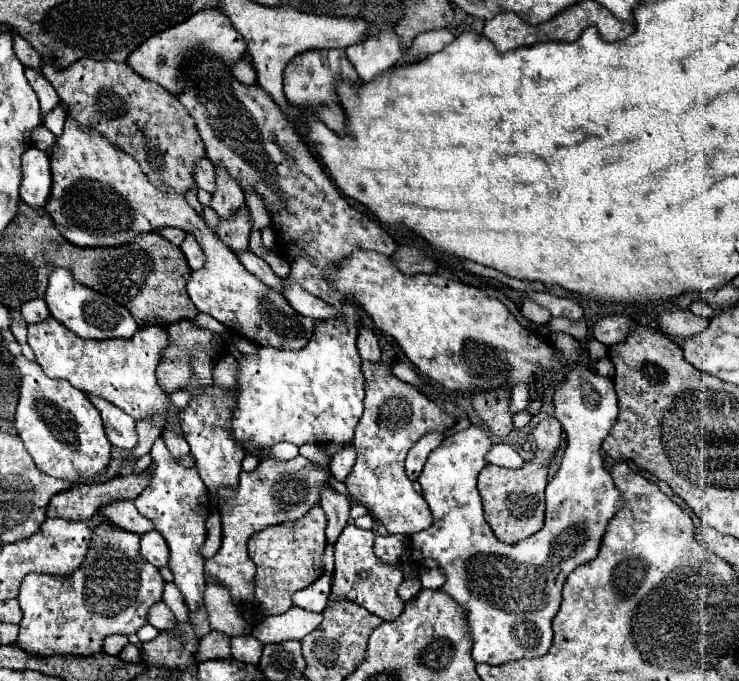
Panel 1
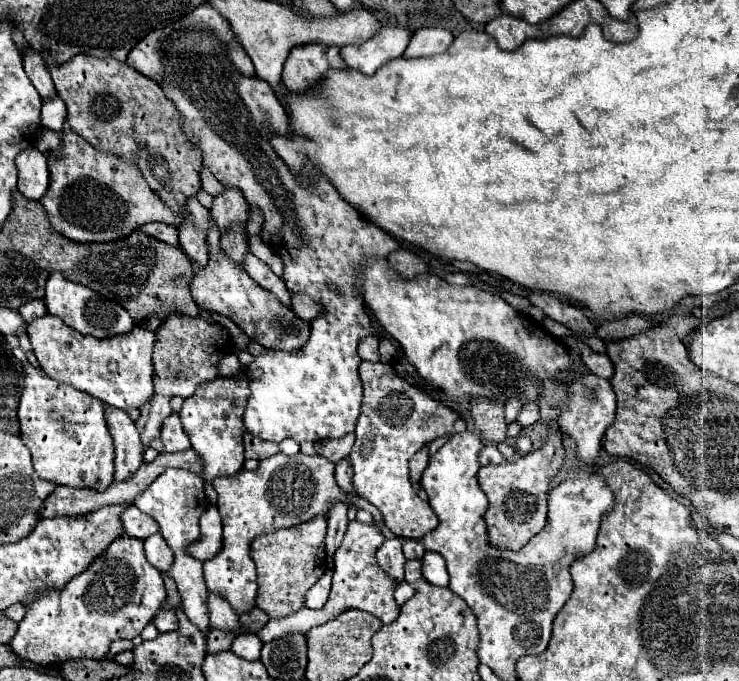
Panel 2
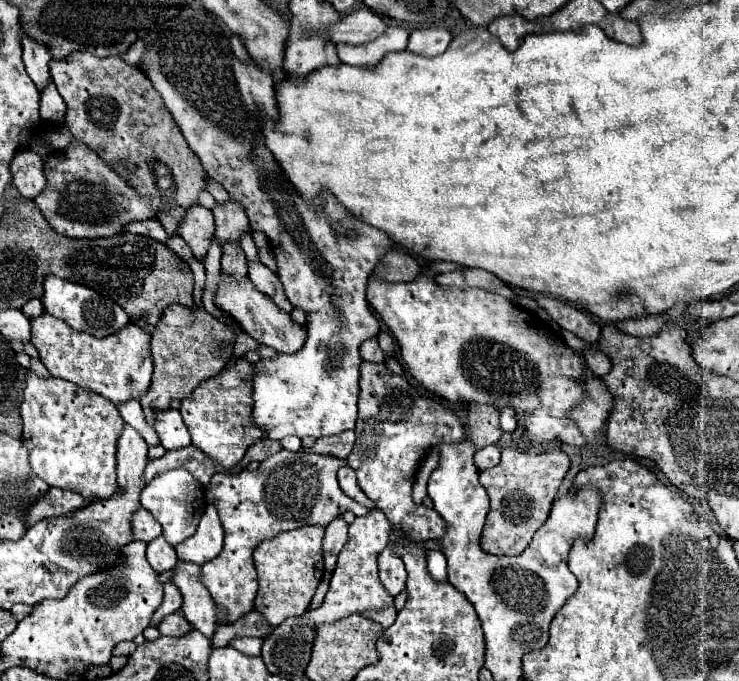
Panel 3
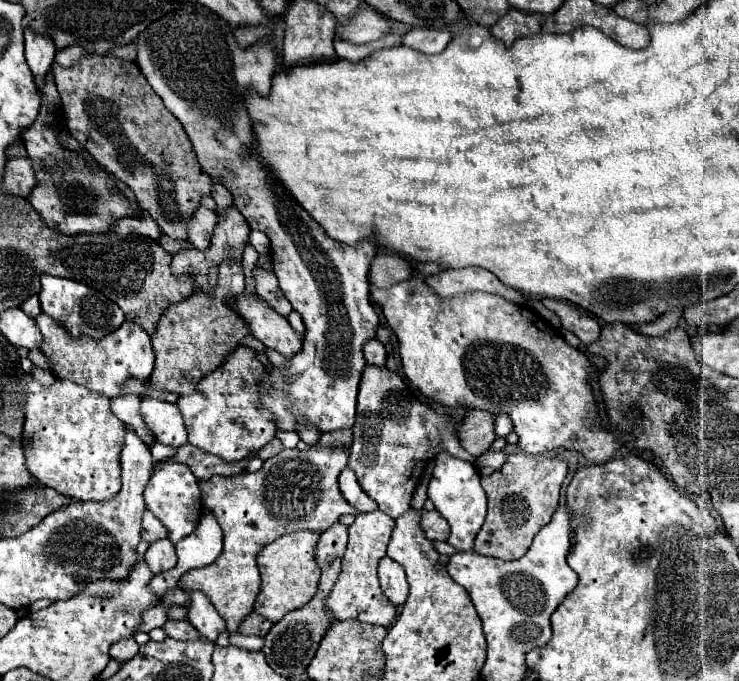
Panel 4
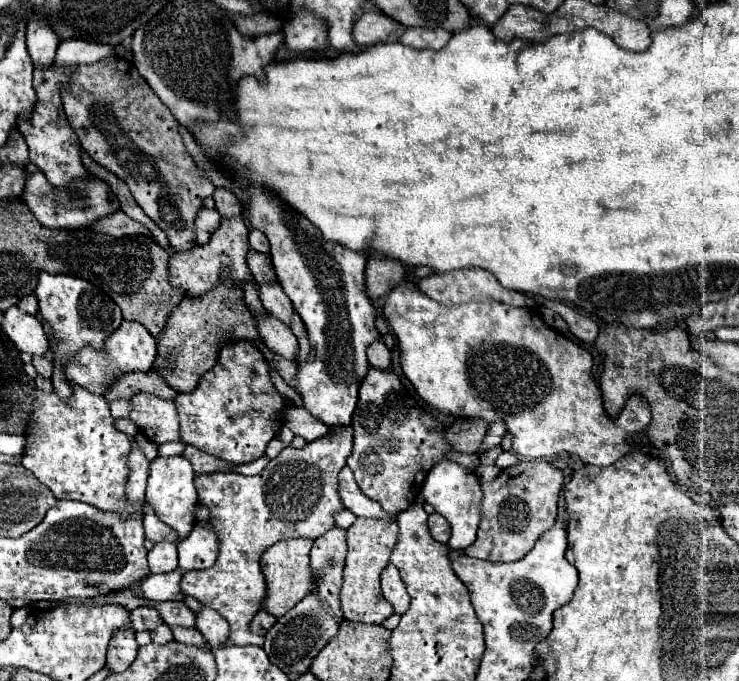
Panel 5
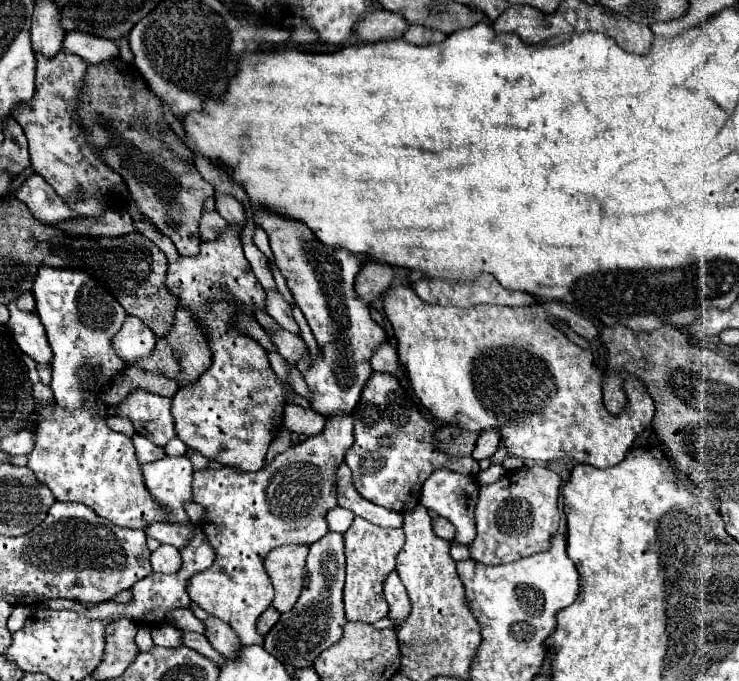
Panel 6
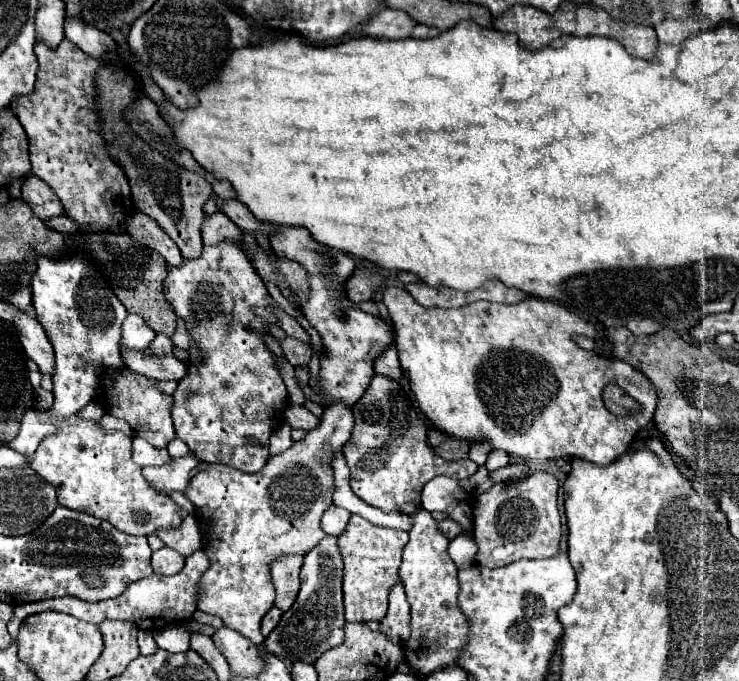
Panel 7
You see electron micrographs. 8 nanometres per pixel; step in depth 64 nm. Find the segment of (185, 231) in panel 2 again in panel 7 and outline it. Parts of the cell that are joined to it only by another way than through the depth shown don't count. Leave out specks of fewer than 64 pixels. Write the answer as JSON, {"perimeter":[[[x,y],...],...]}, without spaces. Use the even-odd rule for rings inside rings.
{"perimeter":[[[222,212],[210,214],[202,222],[202,240],[204,244],[220,244],[220,242],[240,242],[242,240],[242,230],[228,220]]]}

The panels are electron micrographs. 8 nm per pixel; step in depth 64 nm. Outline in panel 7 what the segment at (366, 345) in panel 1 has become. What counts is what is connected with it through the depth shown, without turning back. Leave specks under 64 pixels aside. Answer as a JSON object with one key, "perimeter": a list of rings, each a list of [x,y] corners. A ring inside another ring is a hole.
{"perimeter":[[[388,346],[374,360],[374,370],[376,370],[376,374],[382,374],[382,376],[388,376],[388,378],[394,378],[394,380],[398,380],[402,376],[402,368],[400,368],[400,362],[398,362],[396,346]]]}

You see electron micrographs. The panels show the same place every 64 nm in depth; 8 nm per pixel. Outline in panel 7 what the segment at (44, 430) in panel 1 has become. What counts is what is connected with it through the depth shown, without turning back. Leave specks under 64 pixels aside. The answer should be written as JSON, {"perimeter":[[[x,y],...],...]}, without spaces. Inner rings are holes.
{"perimeter":[[[72,416],[62,424],[68,426],[56,426],[54,434],[42,438],[30,464],[38,476],[54,486],[62,506],[84,510],[136,536],[150,536],[158,528],[180,526],[180,508],[144,480],[140,466],[132,460],[132,440],[128,436],[122,432],[104,432],[98,422],[80,416]]]}

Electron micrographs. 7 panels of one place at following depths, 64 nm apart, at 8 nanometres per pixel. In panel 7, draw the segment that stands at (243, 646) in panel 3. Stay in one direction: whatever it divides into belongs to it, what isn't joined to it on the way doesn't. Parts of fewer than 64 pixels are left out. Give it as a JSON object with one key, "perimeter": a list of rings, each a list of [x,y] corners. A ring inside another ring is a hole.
{"perimeter":[[[334,404],[332,408],[324,408],[322,422],[316,430],[308,432],[304,440],[294,442],[286,452],[272,456],[260,472],[246,474],[230,466],[210,464],[208,468],[198,470],[190,482],[186,498],[200,508],[196,512],[196,520],[202,530],[202,548],[210,558],[210,568],[200,576],[198,582],[198,610],[218,616],[224,626],[240,632],[256,646],[264,642],[264,636],[260,634],[260,620],[274,604],[274,584],[270,580],[268,566],[278,554],[308,554],[310,548],[322,540],[324,530],[320,526],[320,518],[324,510],[332,506],[334,494],[332,458],[350,440],[352,426],[354,416],[350,408],[344,408],[344,404]]]}

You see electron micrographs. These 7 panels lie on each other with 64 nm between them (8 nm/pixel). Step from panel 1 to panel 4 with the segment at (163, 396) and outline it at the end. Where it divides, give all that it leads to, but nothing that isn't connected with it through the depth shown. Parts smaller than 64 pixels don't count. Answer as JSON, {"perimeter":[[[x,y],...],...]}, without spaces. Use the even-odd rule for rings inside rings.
{"perimeter":[[[40,314],[36,318],[36,326],[42,332],[42,354],[50,362],[50,370],[56,378],[72,380],[88,390],[104,394],[108,398],[124,396],[124,384],[130,378],[140,382],[148,382],[154,368],[154,352],[150,344],[150,336],[134,322],[124,322],[116,332],[104,336],[102,340],[94,340],[90,336],[72,338],[54,318],[48,314]]]}

